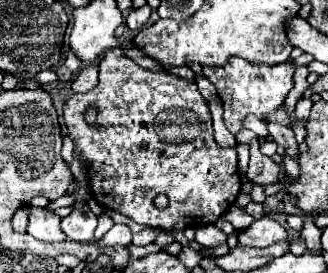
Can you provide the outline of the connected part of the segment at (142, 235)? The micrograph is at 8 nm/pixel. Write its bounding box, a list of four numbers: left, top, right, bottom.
[132,227,160,246]

